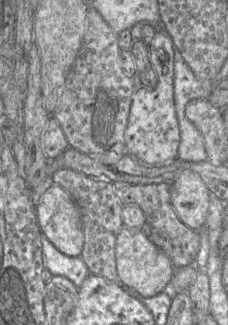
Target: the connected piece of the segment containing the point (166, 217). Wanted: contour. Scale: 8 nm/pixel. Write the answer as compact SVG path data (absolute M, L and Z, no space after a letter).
M122 181L113 182L114 192L123 207L137 205L143 211L151 228L150 237L168 256L176 270L195 262L200 246L200 235L178 218L171 205L171 186L169 183L138 185Z

